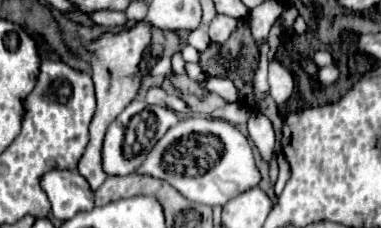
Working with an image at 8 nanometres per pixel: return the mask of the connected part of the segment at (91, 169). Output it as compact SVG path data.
M140 20L136 22L136 26L132 28L124 28L120 32L104 32L100 38L88 42L84 48L88 52L88 60L92 66L92 80L96 86L96 100L98 100L98 108L96 114L90 122L90 142L76 166L76 172L80 176L84 176L90 184L92 190L98 190L100 184L108 178L102 170L102 158L100 158L100 150L102 150L102 140L106 134L108 124L136 98L140 84L142 84L142 72L140 72L140 60L142 60L142 52L144 48L150 44L152 40L152 26L148 20Z

